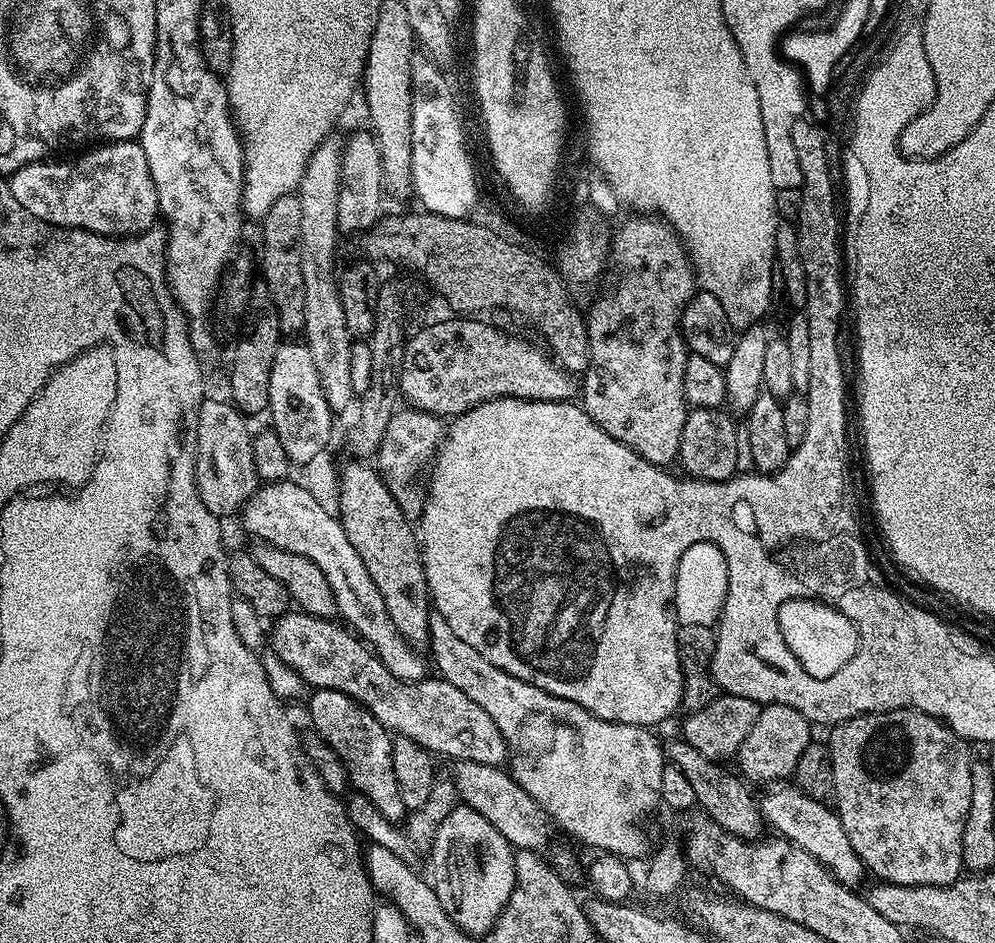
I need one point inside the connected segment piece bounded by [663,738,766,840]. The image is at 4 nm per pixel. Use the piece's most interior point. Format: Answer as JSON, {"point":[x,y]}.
{"point":[723,796]}

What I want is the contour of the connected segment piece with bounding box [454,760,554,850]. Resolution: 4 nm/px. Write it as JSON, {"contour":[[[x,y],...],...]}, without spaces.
{"contour":[[[455,761],[454,779],[456,795],[466,807],[472,807],[486,818],[498,833],[506,838],[506,842],[516,850],[544,850],[549,847],[548,839],[554,833],[554,825],[548,815],[518,786],[511,771],[503,767],[486,766],[482,762]]]}

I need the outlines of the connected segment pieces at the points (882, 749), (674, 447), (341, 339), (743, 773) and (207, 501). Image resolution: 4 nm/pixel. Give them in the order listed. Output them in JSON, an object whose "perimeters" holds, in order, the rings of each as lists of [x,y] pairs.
{"perimeters":[[[[889,708],[879,712],[867,712],[861,716],[850,716],[829,732],[832,733],[826,737],[826,743],[834,770],[834,809],[846,830],[846,838],[850,838],[850,846],[854,846],[865,869],[871,875],[873,872],[877,881],[902,886],[946,886],[961,879],[965,871],[962,858],[962,830],[966,830],[966,816],[970,814],[970,774],[974,763],[974,757],[968,753],[969,741],[963,740],[957,732],[950,730],[930,714],[913,708]]],[[[632,214],[617,232],[615,229],[611,233],[610,260],[614,268],[616,264],[616,273],[608,284],[608,292],[601,291],[591,301],[592,309],[586,312],[590,358],[588,369],[582,374],[582,411],[595,427],[606,430],[617,444],[630,446],[646,462],[672,466],[668,464],[677,463],[682,426],[686,426],[690,411],[684,396],[684,374],[690,353],[680,331],[680,313],[697,291],[696,273],[684,241],[667,220],[655,214]]],[[[333,134],[326,137],[316,147],[314,154],[310,154],[298,189],[302,206],[302,282],[306,286],[306,322],[302,340],[310,350],[310,358],[314,358],[314,370],[318,370],[322,394],[326,394],[326,402],[336,414],[354,404],[350,386],[350,354],[354,337],[346,326],[346,310],[342,310],[336,268],[340,162],[344,157],[344,144],[338,136]]],[[[763,705],[758,714],[758,722],[754,722],[754,730],[750,730],[750,734],[746,734],[746,738],[740,743],[739,775],[753,785],[772,786],[777,782],[787,781],[795,773],[798,758],[802,758],[802,750],[806,750],[806,746],[813,743],[812,731],[813,725],[805,716],[798,714],[794,706]]],[[[205,398],[198,410],[198,430],[196,431],[196,489],[198,498],[202,498],[202,506],[210,510],[217,518],[232,516],[243,509],[244,504],[256,493],[258,477],[254,466],[254,450],[252,449],[253,433],[248,432],[249,421],[245,413],[235,404],[224,400]]]]}

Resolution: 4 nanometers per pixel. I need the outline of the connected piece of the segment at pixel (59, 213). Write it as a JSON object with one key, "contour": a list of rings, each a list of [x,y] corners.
{"contour":[[[118,140],[104,142],[93,148],[96,148],[93,152],[88,152],[77,160],[53,159],[51,162],[22,166],[17,172],[11,173],[8,188],[30,214],[56,228],[80,228],[82,231],[97,232],[99,236],[117,238],[138,236],[148,231],[157,223],[160,207],[142,146],[131,140]]]}

